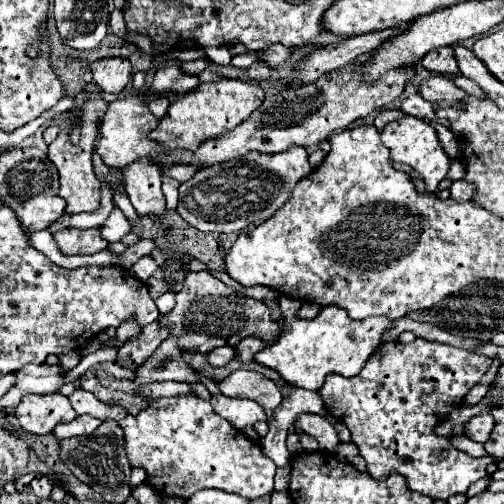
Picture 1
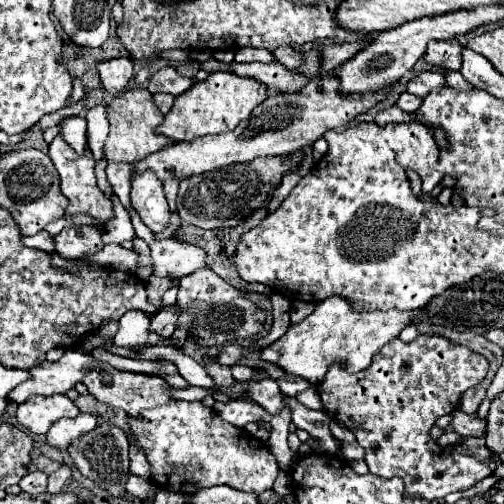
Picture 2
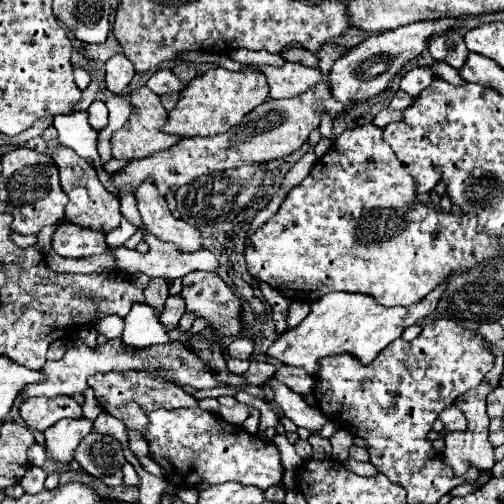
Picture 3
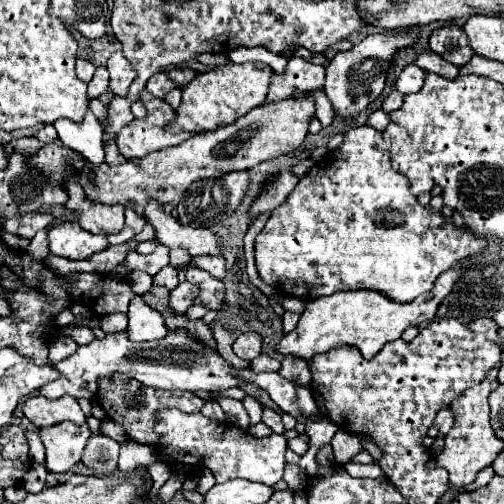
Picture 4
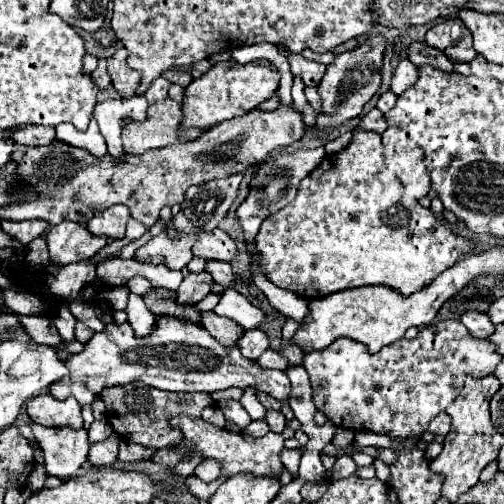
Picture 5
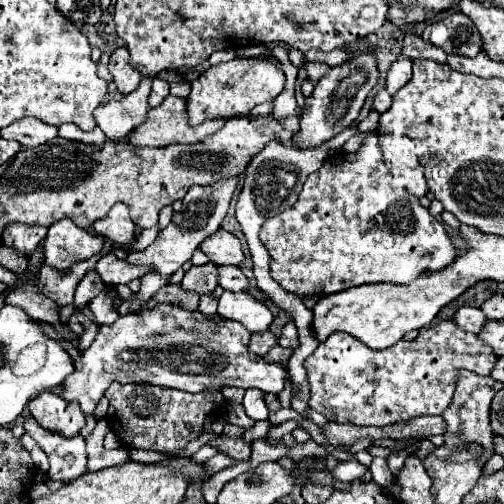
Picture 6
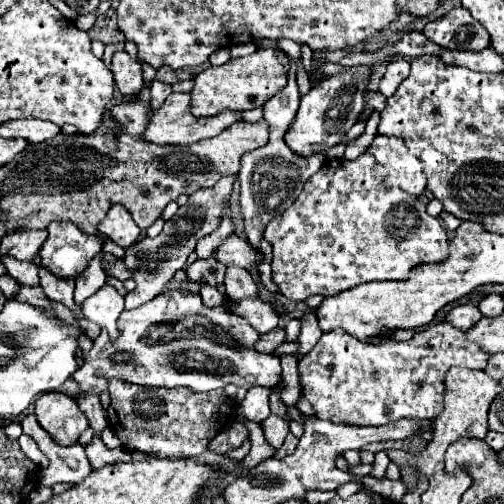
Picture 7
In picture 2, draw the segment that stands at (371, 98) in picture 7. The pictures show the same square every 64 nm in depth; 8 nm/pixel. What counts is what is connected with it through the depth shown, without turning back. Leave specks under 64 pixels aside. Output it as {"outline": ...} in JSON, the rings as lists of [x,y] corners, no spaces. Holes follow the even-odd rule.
{"outline":[[[404,92],[404,94],[398,98],[398,108],[402,108],[404,112],[410,112],[410,114],[414,114],[414,112],[420,108],[420,104],[422,104],[422,98],[412,96],[412,94],[408,94],[408,92]]]}

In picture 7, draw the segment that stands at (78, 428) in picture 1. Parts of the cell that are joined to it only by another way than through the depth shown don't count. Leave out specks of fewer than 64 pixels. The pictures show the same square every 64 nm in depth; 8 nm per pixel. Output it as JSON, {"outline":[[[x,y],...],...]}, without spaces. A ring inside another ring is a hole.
{"outline":[[[34,414],[26,416],[20,424],[24,428],[24,434],[28,434],[50,460],[50,466],[42,472],[40,484],[44,486],[54,486],[56,482],[78,484],[80,480],[84,480],[84,476],[92,472],[92,466],[80,442],[76,442],[74,446],[58,446],[52,440],[52,436],[44,428],[40,428]]]}

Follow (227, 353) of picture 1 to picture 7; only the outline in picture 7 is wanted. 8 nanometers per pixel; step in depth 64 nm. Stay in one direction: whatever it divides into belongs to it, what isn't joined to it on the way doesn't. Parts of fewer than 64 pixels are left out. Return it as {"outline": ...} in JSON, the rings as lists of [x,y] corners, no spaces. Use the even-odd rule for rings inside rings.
{"outline":[[[276,328],[276,330],[270,330],[270,332],[266,332],[266,334],[262,334],[262,336],[260,336],[260,340],[256,342],[256,346],[254,346],[254,348],[256,348],[258,352],[272,354],[272,352],[274,352],[274,348],[276,348],[276,346],[280,346],[280,344],[284,342],[284,336],[286,336],[286,334],[284,334],[284,330],[278,330],[278,328]]]}

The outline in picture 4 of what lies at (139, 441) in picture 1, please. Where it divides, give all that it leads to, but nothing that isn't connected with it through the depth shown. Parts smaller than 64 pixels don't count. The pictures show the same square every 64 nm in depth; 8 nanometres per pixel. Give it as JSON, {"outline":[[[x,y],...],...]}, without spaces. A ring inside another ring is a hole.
{"outline":[[[176,408],[158,412],[158,422],[154,426],[154,432],[158,434],[158,442],[154,444],[156,454],[162,462],[170,464],[170,470],[182,468],[186,476],[210,470],[216,482],[244,478],[250,482],[274,486],[276,482],[282,480],[282,472],[286,466],[284,462],[286,438],[280,434],[256,438],[236,424],[216,422],[204,416],[202,412],[186,414]]]}

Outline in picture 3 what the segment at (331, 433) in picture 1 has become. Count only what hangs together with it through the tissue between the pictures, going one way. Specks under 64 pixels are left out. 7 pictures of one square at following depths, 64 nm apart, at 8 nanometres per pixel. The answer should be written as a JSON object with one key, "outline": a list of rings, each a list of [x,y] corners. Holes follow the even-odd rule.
{"outline":[[[276,378],[268,380],[272,390],[274,390],[274,400],[276,404],[284,410],[284,416],[290,418],[298,428],[306,428],[312,434],[320,432],[324,428],[324,424],[328,422],[326,414],[320,408],[308,406],[300,394],[292,392],[288,386],[280,384]]]}

